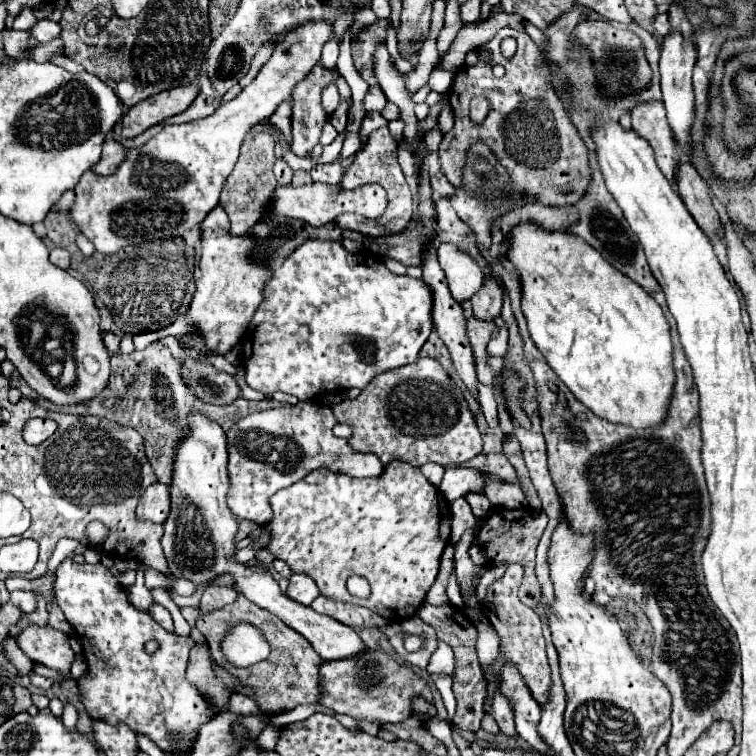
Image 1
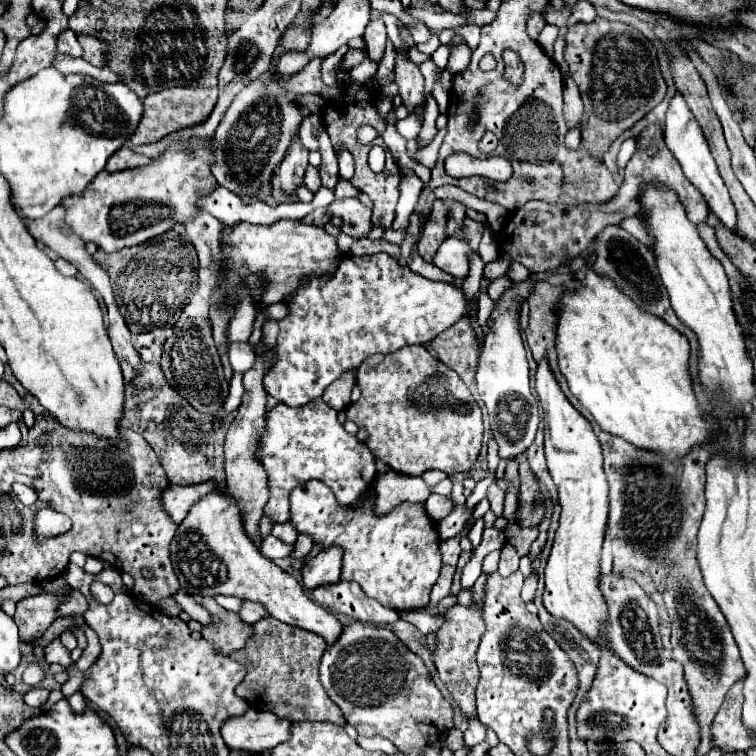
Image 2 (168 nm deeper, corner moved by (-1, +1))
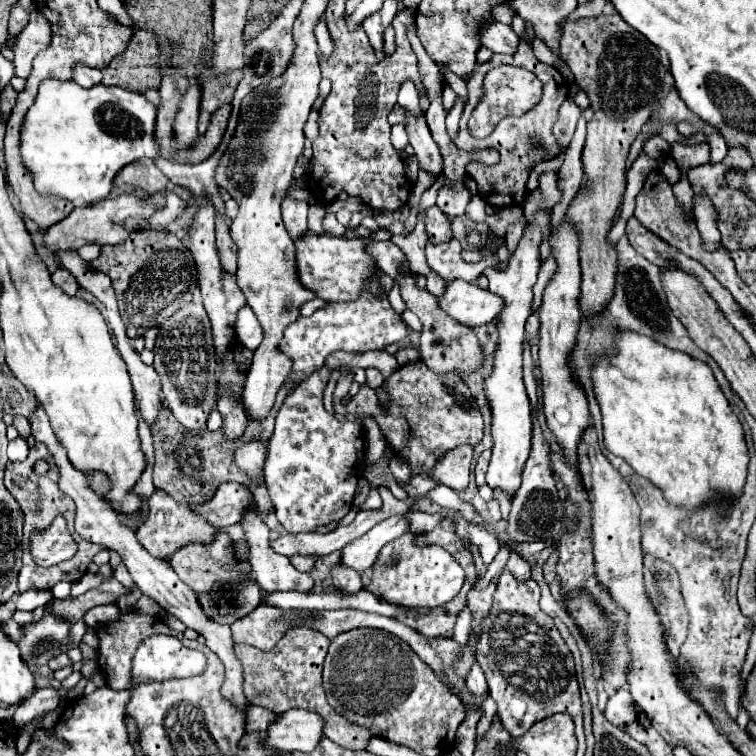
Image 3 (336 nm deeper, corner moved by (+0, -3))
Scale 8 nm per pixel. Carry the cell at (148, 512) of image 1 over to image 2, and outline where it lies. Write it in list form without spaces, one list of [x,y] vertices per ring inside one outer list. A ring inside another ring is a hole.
[[[214,480],[210,482],[202,482],[202,484],[168,484],[162,490],[160,496],[160,504],[162,508],[166,508],[166,512],[170,512],[170,518],[174,522],[182,522],[186,518],[186,512],[190,510],[190,506],[204,494],[212,492],[216,488]]]

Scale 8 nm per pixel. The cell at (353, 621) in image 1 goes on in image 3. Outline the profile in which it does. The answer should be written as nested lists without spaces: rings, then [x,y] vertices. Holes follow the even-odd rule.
[[[341,564],[333,566],[333,580],[339,590],[343,592],[359,592],[363,588],[361,584],[361,574],[353,568],[345,568]]]

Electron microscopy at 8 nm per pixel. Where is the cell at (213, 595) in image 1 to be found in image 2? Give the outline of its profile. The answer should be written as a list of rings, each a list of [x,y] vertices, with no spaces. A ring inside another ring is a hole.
[[[246,600],[246,602],[242,602],[242,606],[240,606],[240,610],[238,610],[238,616],[240,616],[240,620],[252,624],[252,622],[256,622],[260,616],[268,616],[268,614],[266,614],[266,610],[264,610],[262,606],[254,606],[252,602]]]

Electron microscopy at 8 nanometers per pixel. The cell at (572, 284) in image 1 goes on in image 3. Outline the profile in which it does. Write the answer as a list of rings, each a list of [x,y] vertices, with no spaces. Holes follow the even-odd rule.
[[[617,332],[617,354],[599,360],[593,368],[593,386],[603,414],[605,448],[623,458],[639,476],[647,478],[663,492],[663,498],[689,512],[713,504],[725,514],[733,500],[741,496],[747,476],[749,452],[743,438],[743,426],[723,396],[707,364],[693,360],[685,352],[675,352],[655,340],[635,334]]]

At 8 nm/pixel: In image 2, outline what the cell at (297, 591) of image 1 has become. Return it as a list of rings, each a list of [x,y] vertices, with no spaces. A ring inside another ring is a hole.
[[[332,546],[326,552],[320,552],[314,556],[304,568],[302,568],[302,584],[308,590],[314,590],[324,584],[334,584],[340,578],[340,560],[342,560],[342,550]]]

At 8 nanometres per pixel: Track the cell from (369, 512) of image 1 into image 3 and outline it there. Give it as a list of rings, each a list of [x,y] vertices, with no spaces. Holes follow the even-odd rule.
[[[405,534],[393,542],[389,542],[377,562],[363,574],[363,588],[375,594],[377,598],[407,606],[407,608],[435,608],[449,600],[453,600],[465,580],[463,568],[457,564],[457,560],[439,546],[415,546],[413,534]],[[397,558],[397,564],[391,564],[391,560]]]

